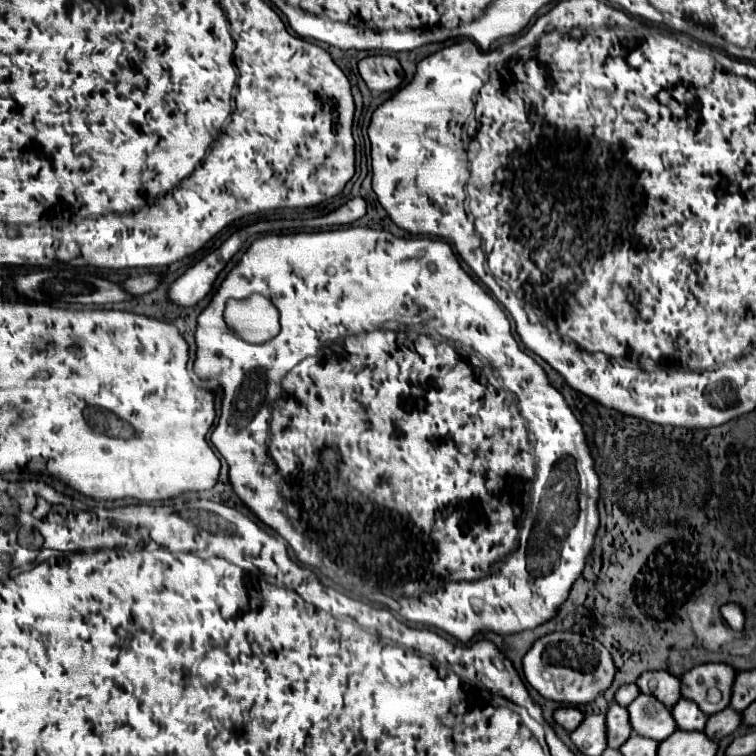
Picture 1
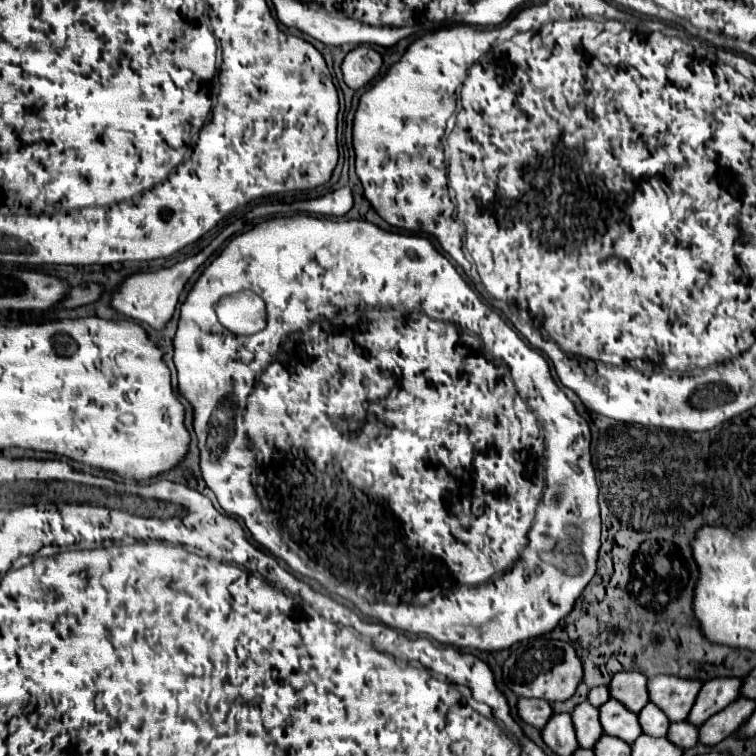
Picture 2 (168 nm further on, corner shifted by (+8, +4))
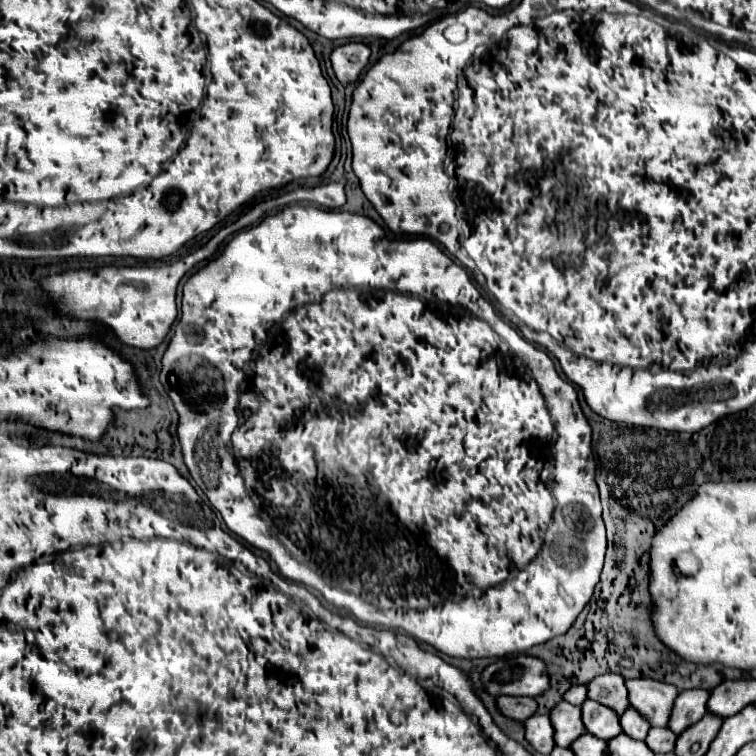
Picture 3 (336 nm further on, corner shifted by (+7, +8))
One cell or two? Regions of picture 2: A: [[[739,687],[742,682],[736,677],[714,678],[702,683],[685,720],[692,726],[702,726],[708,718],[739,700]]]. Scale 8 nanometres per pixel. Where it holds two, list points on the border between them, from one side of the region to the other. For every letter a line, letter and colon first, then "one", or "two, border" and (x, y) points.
A: one

